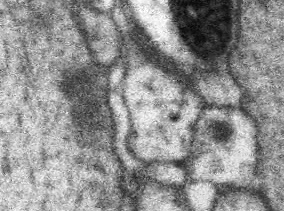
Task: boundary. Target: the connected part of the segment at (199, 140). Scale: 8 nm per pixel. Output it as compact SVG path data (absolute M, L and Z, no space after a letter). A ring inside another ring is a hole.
M206 104L194 124L190 155L184 164L187 181L206 180L215 184L219 190L222 188L243 190L250 186L257 186L255 176L258 162L259 151L258 147L256 147L256 125L254 125L254 119L248 117L239 107L218 107Z

